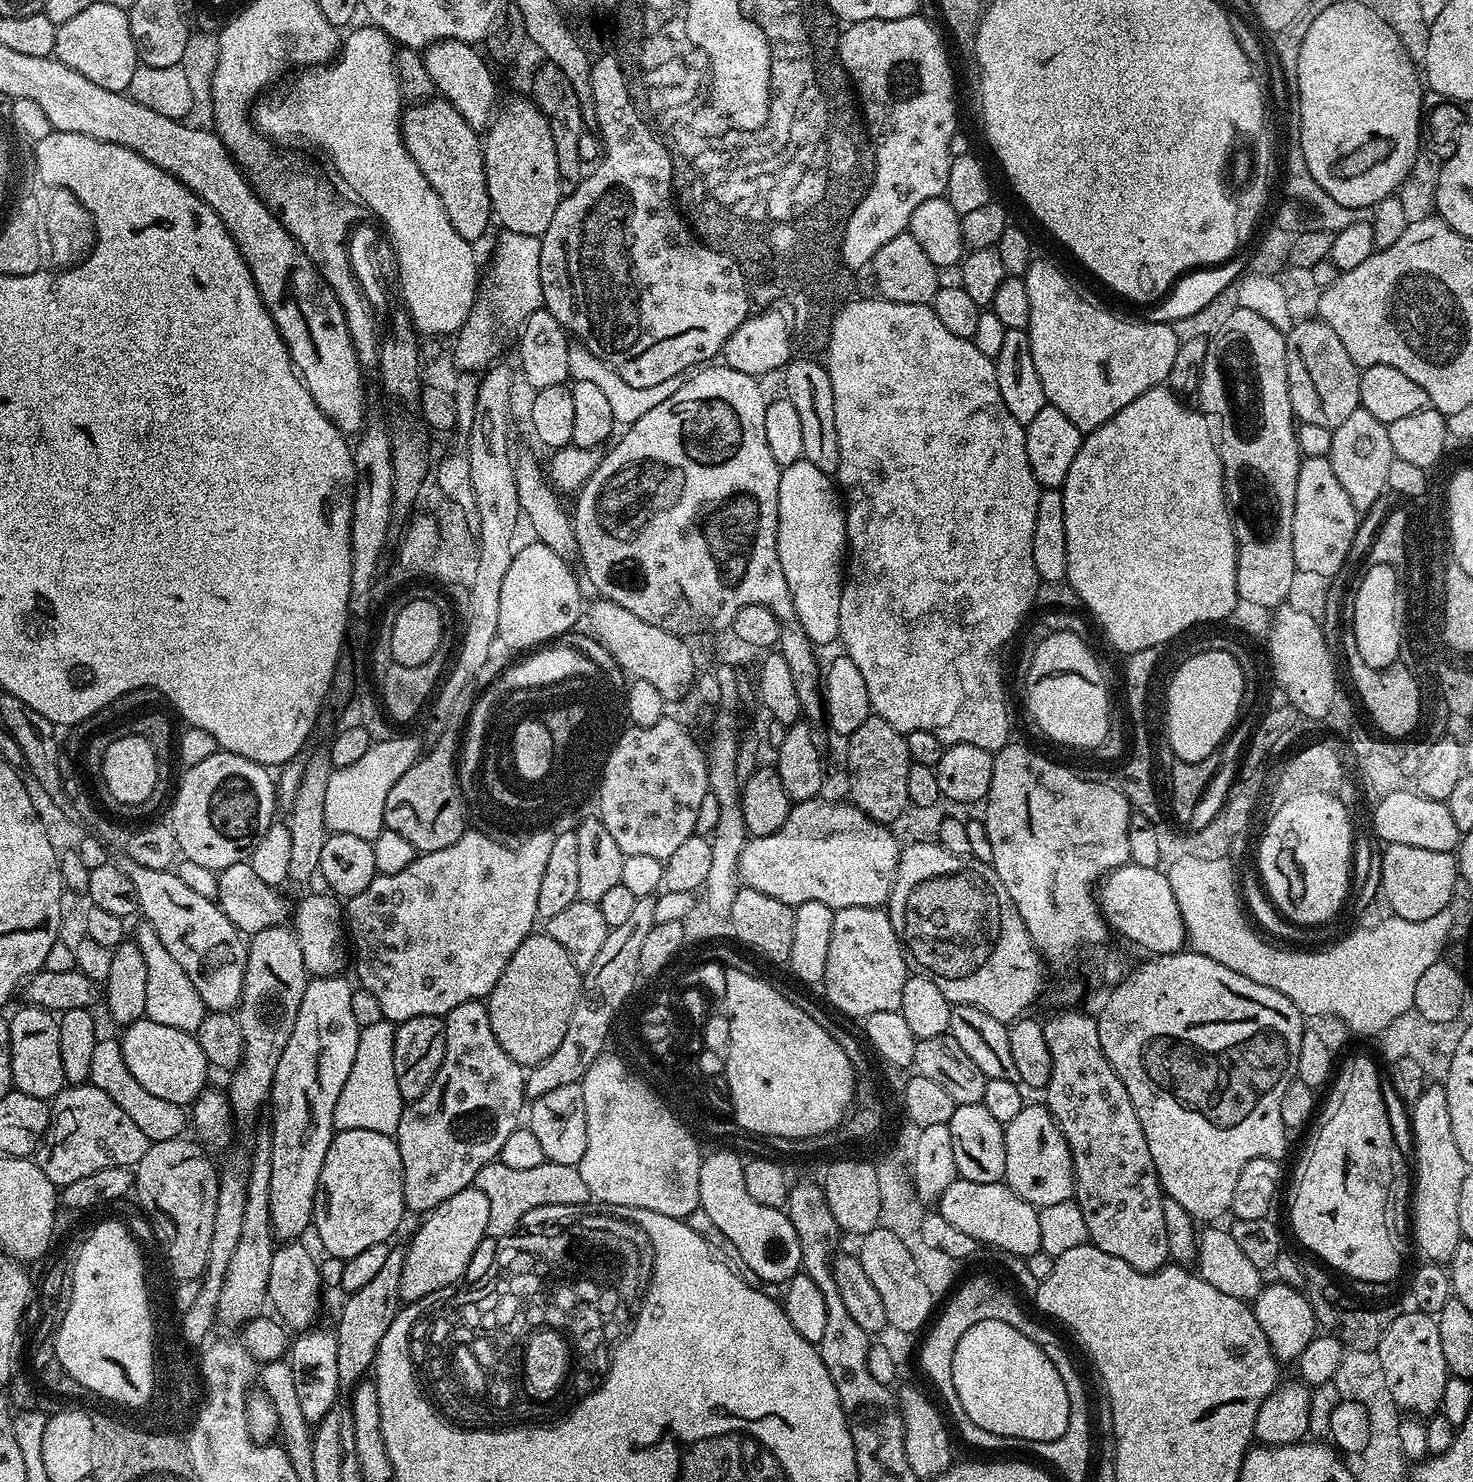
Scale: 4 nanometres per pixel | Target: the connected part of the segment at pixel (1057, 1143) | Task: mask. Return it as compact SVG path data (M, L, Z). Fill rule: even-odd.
M1025 1103L1022 1114L1014 1118L1004 1129L1006 1142L1006 1170L1004 1180L1026 1202L1036 1209L1054 1206L1054 1202L1066 1202L1074 1196L1072 1155L1066 1138L1060 1133L1055 1118L1043 1103Z

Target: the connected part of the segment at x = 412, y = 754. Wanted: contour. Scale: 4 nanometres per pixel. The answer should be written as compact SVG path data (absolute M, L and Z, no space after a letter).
M394 734L386 742L372 743L370 750L354 762L354 766L342 766L333 771L330 786L326 786L326 826L329 833L345 832L354 838L374 841L385 829L384 811L386 794L390 786L414 766L422 754L420 744L412 736Z

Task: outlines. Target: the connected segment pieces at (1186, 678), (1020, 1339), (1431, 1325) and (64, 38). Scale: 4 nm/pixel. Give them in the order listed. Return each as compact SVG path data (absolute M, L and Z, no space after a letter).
M1206 652L1194 654L1186 671L1172 683L1172 730L1166 734L1166 741L1172 747L1172 756L1177 760L1198 762L1220 748L1219 744L1233 731L1242 712L1244 672L1239 661L1229 652Z
M978 1322L962 1334L958 1350L954 1350L952 1381L958 1402L962 1402L962 1410L966 1410L970 1422L974 1422L974 1426L982 1426L982 1430L990 1430L990 1434L1002 1434L1017 1442L1050 1442L1066 1434L1066 1426L1070 1422L1070 1398L1058 1370L1054 1370L1054 1362L1046 1358L1041 1345L1035 1344L1022 1334L1022 1330L1006 1322Z
M1404 1310L1400 1317L1386 1326L1375 1354L1378 1362L1382 1362L1386 1386L1390 1386L1390 1395L1401 1413L1413 1412L1416 1416L1428 1418L1440 1408L1450 1373L1442 1354L1442 1337L1438 1334L1435 1315Z
M93 2L86 6L82 14L58 25L54 55L70 66L70 70L78 70L82 78L90 78L90 82L103 86L105 90L127 93L130 78L134 78L134 70L138 66L127 11L106 2Z

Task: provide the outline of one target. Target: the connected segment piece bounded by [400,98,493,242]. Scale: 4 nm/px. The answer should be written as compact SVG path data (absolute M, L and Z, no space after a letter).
M425 98L403 109L400 133L410 158L418 164L418 170L426 174L426 182L434 186L434 194L438 194L454 230L458 230L462 238L479 242L493 215L484 173L484 150L477 129L471 128L448 100Z

